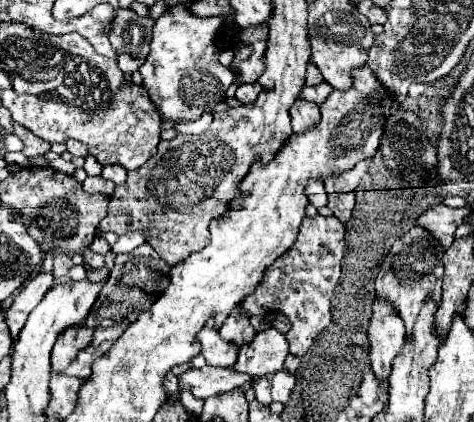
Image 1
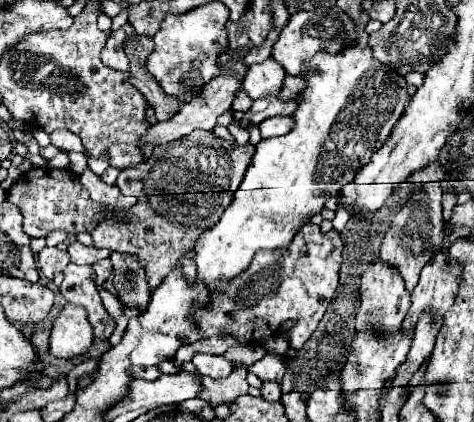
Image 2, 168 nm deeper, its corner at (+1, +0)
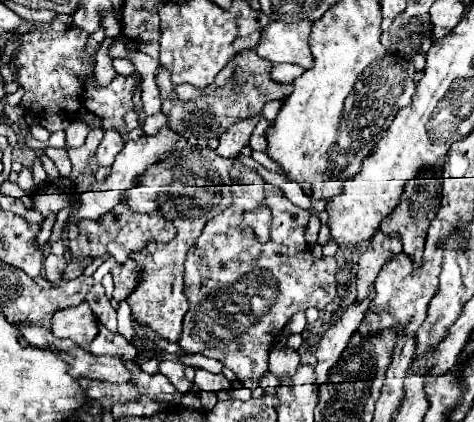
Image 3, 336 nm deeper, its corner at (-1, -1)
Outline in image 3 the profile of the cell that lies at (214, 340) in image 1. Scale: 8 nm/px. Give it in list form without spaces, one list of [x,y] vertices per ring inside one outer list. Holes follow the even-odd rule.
[[[196,368],[196,378],[194,384],[206,392],[218,392],[218,390],[230,390],[232,384],[224,374],[212,374],[204,368]]]

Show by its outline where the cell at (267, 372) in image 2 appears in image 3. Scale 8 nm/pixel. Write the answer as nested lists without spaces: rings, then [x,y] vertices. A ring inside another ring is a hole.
[[[236,184],[232,186],[234,202],[232,206],[222,212],[220,216],[212,218],[204,232],[200,234],[196,246],[188,252],[186,258],[186,272],[184,272],[184,292],[190,300],[190,310],[184,316],[184,332],[180,338],[180,348],[186,354],[204,354],[208,358],[220,360],[226,368],[230,368],[238,380],[260,380],[268,374],[268,352],[274,344],[274,334],[270,328],[284,328],[288,320],[296,312],[304,312],[306,308],[314,306],[322,310],[328,302],[336,298],[336,274],[338,274],[338,260],[336,256],[322,256],[316,258],[306,242],[306,226],[308,226],[308,210],[294,205],[278,186],[274,184]],[[256,198],[260,204],[272,208],[272,226],[270,226],[270,240],[266,244],[258,244],[250,230],[238,230],[242,212],[256,208]]]

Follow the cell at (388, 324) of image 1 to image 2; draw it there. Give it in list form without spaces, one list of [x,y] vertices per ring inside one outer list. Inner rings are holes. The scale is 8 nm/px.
[[[376,259],[374,263],[370,263],[366,273],[362,273],[362,283],[358,293],[360,293],[360,309],[356,313],[356,329],[370,327],[378,333],[392,335],[402,327],[402,321],[410,307],[410,293],[406,291],[396,267],[384,263],[382,259]]]

